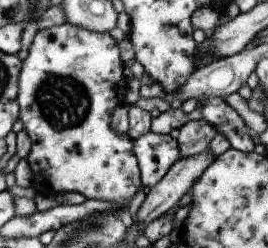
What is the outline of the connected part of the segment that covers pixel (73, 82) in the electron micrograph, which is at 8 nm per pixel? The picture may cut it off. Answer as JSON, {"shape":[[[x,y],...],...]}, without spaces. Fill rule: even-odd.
{"shape":[[[65,23],[37,30],[34,34],[27,56],[21,61],[16,104],[31,144],[25,160],[34,181],[48,185],[54,196],[76,193],[84,200],[106,201],[121,207],[127,206],[138,191],[141,180],[132,140],[118,135],[110,127],[112,109],[125,98],[127,81],[122,69],[117,43],[108,33],[100,34]]]}

